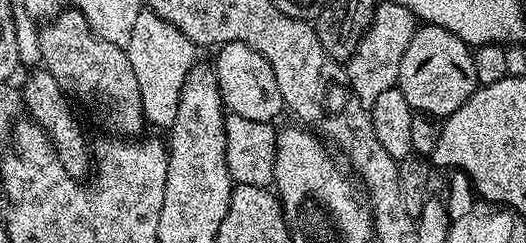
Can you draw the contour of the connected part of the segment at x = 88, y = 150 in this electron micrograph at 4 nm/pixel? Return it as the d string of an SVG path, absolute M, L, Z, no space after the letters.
M35 68L28 74L31 75L21 82L26 113L51 137L53 148L67 175L70 178L86 179L93 170L93 150L89 142L87 146L87 134L83 131L78 116L71 111L71 106L67 103L68 95L57 84L57 80L53 80L53 76L48 70Z

